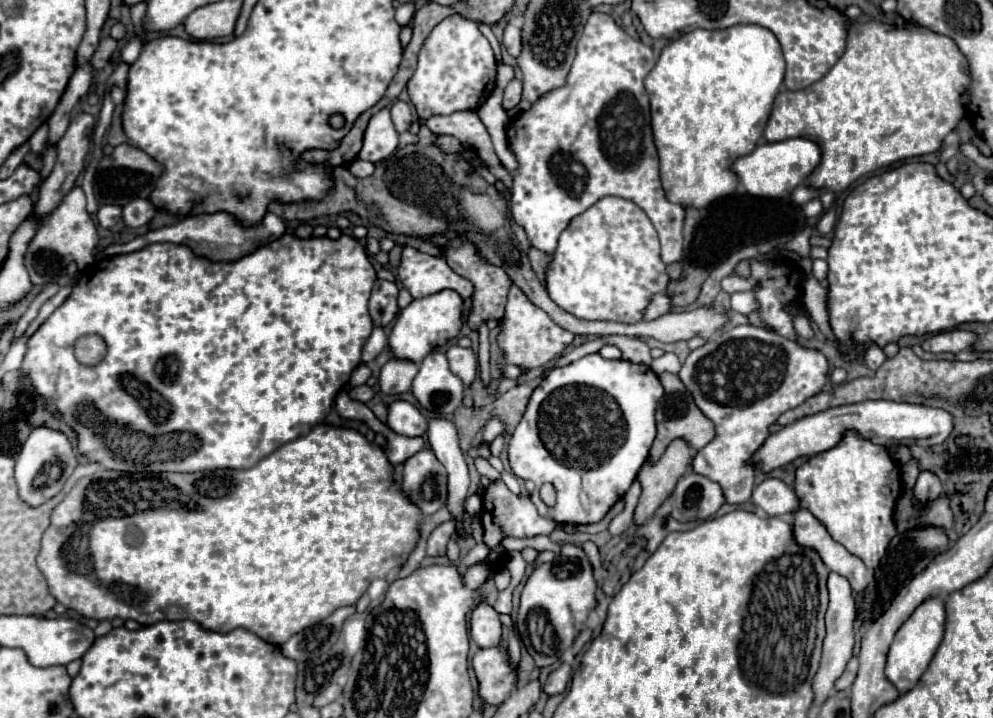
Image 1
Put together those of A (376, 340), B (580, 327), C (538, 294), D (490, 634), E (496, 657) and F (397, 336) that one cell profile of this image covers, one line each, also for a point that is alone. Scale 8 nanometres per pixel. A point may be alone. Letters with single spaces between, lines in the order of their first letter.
A
B C
D
E
F

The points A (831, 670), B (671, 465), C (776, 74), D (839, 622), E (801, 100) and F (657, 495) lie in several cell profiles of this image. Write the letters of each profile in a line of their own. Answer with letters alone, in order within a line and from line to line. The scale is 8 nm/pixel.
A D
B F
C
E

